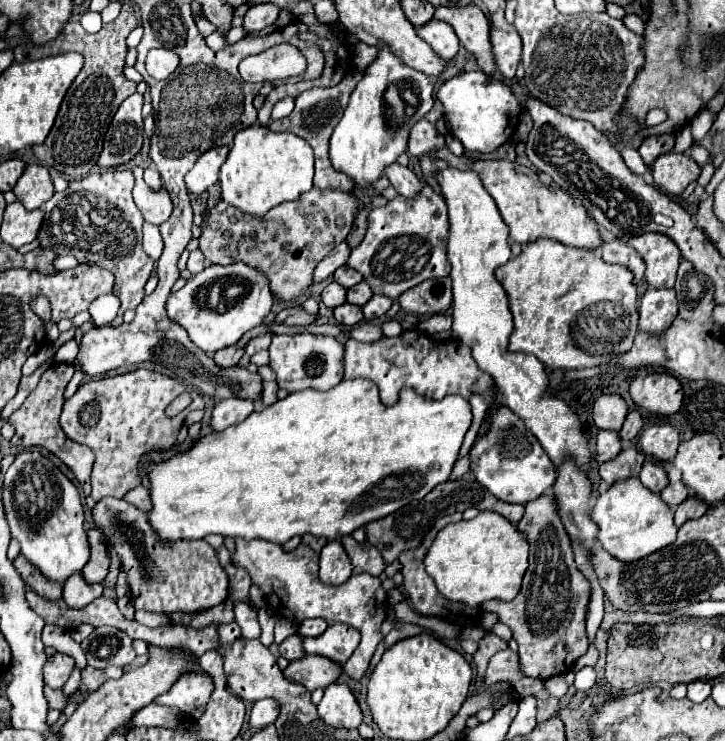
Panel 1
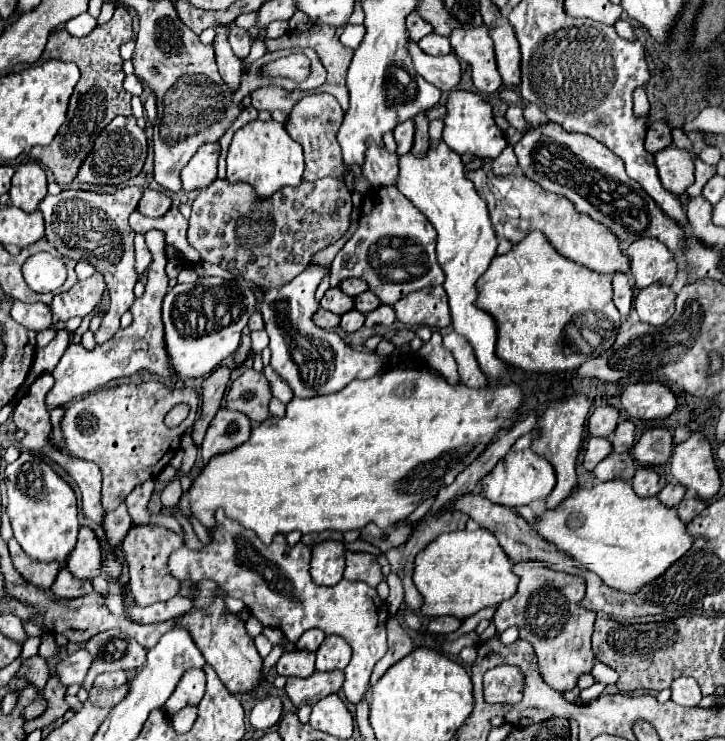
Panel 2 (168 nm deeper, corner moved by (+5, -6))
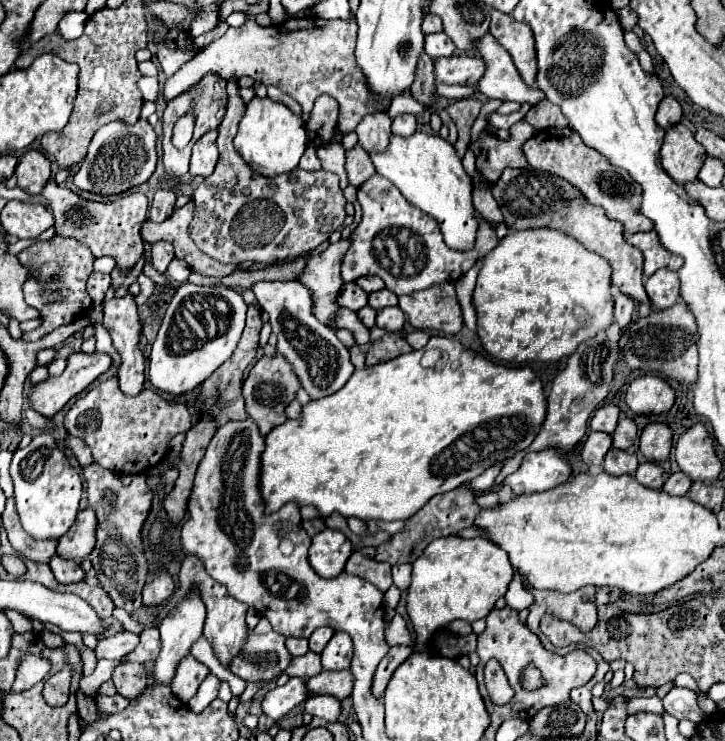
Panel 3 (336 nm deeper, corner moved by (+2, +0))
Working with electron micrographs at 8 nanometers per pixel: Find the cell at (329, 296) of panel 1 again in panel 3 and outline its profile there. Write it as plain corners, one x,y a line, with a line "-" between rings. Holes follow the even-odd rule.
344,283
344,285
342,285
340,295
338,295
338,305
340,305
340,307
358,311
358,309
362,309
366,303
368,303
368,293
362,291
356,283

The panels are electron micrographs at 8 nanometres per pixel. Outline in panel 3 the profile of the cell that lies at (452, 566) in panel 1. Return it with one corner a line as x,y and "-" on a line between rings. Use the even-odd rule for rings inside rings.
456,535
434,539
412,563
412,585
408,589
408,617
416,631
416,651
422,651
428,637
454,619
468,623
486,617
496,599
504,597
512,581
508,555
490,539
464,539

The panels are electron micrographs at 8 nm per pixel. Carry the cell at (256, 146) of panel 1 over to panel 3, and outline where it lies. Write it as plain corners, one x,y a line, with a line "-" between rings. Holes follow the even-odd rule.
254,97
246,105
246,113
234,137
234,149
244,161
248,159
248,165
262,177
276,177
280,173
290,173
292,169
296,169
306,145
308,137
304,133
304,121
300,117
294,117
294,113
288,111
288,107
284,107
282,103
274,103
268,97

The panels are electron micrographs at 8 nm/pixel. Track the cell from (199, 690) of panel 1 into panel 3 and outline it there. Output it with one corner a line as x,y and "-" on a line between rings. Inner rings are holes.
192,655
184,657
184,661
180,661
178,669
176,669
176,677
172,681
172,693
180,699
180,701
190,701
200,683
204,681
204,677
208,675
208,667
204,663
200,663
198,659
194,659

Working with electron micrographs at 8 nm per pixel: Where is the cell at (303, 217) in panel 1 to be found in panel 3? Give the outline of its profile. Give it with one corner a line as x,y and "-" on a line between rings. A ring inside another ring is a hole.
236,79
226,81
228,107
218,127
220,159
214,173
194,189
192,199
196,209
188,231
196,247
220,263
266,265
296,257
324,243
344,225
346,199
340,189
340,179
324,169
302,171
296,167
294,173
284,173
284,177
264,179
244,165
244,159
232,147
246,107
238,89

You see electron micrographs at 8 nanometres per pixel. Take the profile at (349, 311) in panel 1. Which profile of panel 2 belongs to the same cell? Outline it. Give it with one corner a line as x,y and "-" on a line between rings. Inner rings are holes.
353,309
353,311
345,313
345,315
341,315
341,325
339,327
343,331
357,331
357,329
363,327
363,323
365,323
365,315
359,313
357,309

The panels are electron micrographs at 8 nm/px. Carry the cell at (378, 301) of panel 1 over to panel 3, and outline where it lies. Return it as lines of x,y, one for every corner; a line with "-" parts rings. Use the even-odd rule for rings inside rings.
384,307
376,315
376,325
388,331
400,331
404,325
404,313
400,311
400,307

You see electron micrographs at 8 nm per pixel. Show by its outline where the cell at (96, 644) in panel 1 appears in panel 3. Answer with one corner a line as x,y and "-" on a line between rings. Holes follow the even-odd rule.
150,627
150,629
144,629
140,633
140,641
138,645
134,647
134,651
126,653
122,659
124,661
136,661
136,663
148,663
148,661
154,661
156,659
156,653
160,651
160,635
158,635
158,629

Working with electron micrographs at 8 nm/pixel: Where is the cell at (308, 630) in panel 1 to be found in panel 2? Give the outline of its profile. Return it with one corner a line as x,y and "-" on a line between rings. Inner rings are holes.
309,629
309,631
305,631
305,633
301,635
301,639
297,641
297,649
301,649
301,651
317,651
319,645
323,643
323,639
325,639
325,633
323,633
323,631
319,631
319,629

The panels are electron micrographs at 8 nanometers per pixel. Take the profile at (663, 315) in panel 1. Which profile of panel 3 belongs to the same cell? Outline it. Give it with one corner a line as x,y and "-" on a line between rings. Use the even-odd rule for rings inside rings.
660,269
652,277
646,279
644,287
646,287
652,309
668,309
678,299
680,281
678,281
678,275
674,271

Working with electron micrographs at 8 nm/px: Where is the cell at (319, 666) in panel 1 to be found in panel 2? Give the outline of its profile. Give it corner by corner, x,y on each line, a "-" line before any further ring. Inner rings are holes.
315,671
311,677
307,679
297,679
297,677
289,677
287,679
287,687
285,693
289,695
291,703
295,707
303,707
303,705
315,705
319,699
323,699
325,695
337,693
343,685
345,677
343,671
329,671
329,673
319,673

